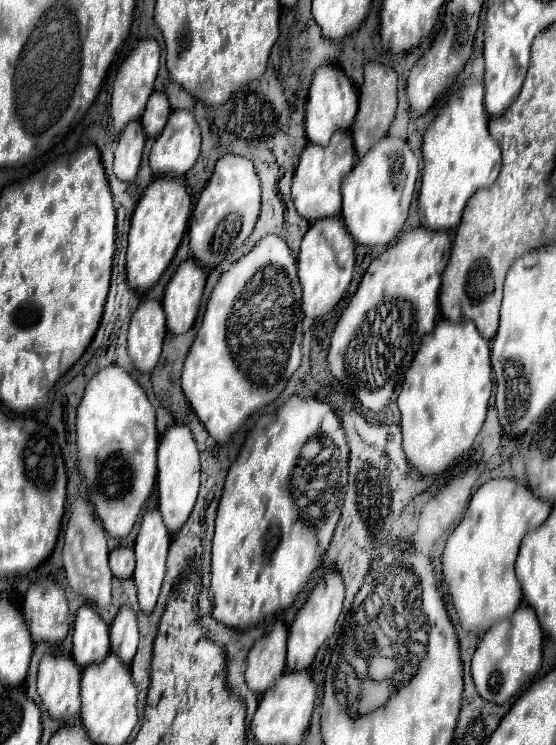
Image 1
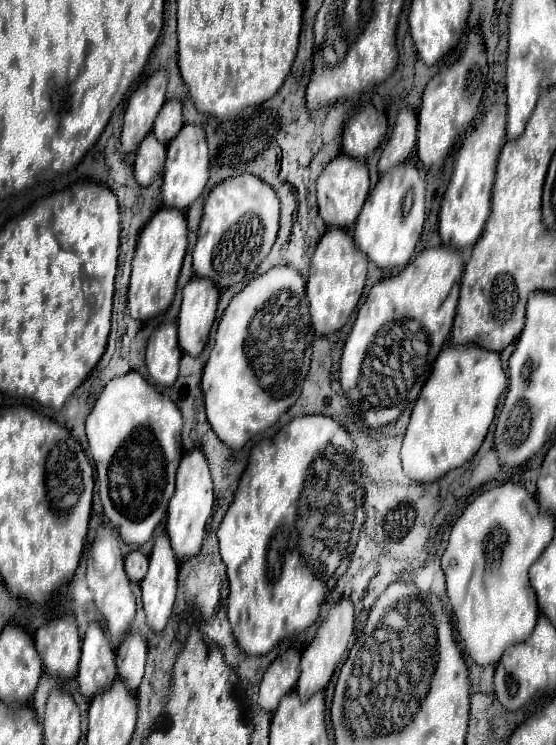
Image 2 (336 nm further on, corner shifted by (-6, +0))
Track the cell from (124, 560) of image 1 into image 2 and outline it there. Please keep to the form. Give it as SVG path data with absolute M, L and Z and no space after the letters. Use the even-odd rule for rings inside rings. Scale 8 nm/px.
M131 552L127 558L125 558L125 570L127 570L127 576L129 580L135 580L135 582L141 582L147 574L147 568L149 568L149 558L141 552Z

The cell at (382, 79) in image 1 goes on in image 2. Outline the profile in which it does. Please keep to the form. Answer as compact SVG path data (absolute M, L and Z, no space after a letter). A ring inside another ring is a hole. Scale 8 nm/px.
M401 110L397 116L397 124L379 158L379 174L385 174L391 168L403 164L413 152L415 142L417 142L417 116L413 110Z

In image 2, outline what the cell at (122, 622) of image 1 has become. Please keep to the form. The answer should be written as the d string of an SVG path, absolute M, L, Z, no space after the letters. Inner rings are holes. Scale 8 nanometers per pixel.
M131 632L116 651L119 678L127 684L127 688L133 694L137 692L143 672L145 672L145 658L147 658L147 642L137 632Z

